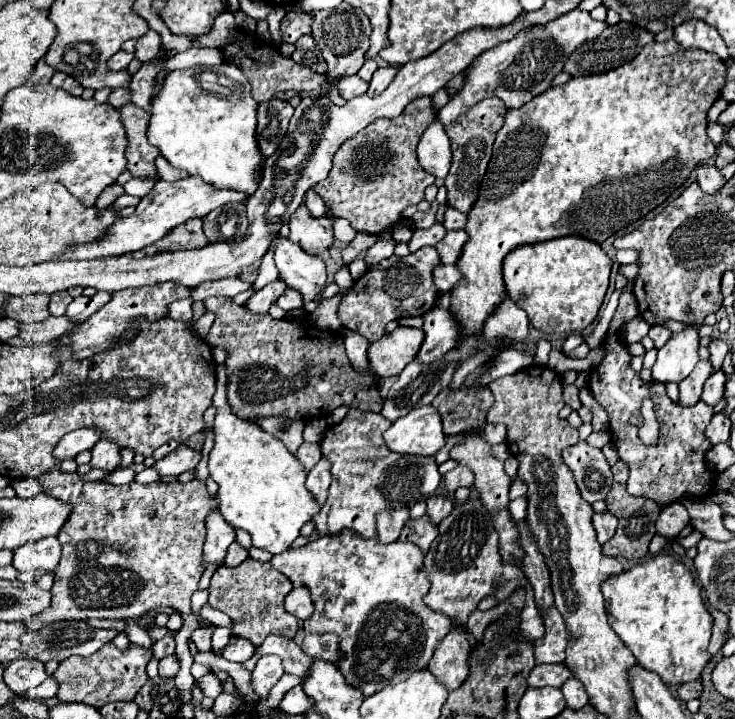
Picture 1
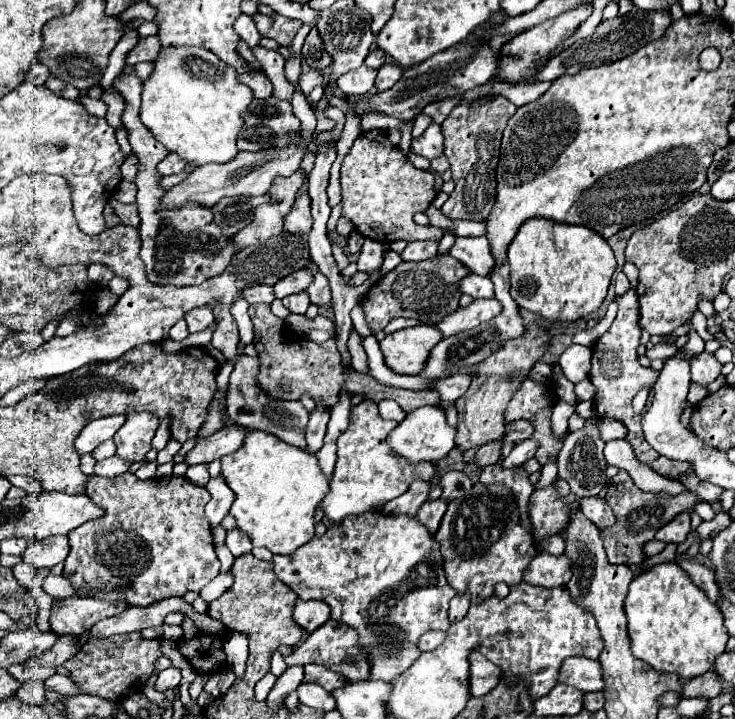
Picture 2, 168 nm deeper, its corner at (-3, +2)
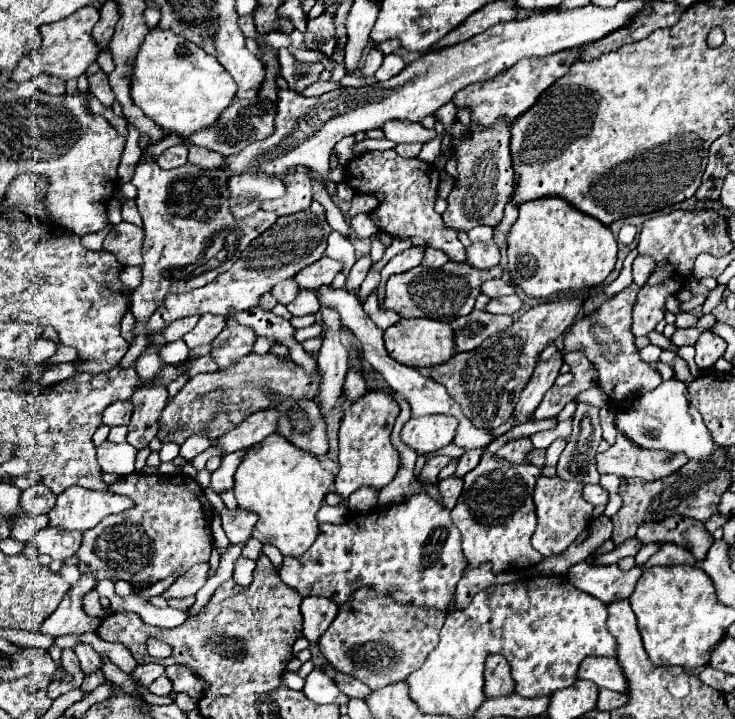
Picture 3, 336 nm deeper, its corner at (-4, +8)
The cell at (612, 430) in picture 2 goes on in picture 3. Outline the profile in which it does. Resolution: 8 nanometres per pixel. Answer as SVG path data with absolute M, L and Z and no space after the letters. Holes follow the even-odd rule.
M618 434L616 442L602 454L596 454L596 466L600 474L616 476L640 476L646 480L656 480L682 468L688 460L682 452L668 454L662 450L644 450L634 446L628 438Z

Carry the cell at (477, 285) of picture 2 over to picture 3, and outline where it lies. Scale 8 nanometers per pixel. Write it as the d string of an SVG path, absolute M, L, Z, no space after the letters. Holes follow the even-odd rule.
M488 280L488 284L484 284L482 288L484 294L488 294L490 298L498 298L498 296L508 296L514 294L516 288L512 284L506 284L504 280Z

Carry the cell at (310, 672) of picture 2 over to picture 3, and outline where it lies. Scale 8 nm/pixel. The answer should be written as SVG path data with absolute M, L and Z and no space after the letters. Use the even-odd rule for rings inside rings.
M324 666L322 668L328 676L332 676L334 680L336 680L336 684L340 686L340 690L346 694L346 696L350 696L350 698L366 698L366 696L370 696L372 694L372 690L366 686L366 684L362 684L360 680L356 680L356 678L352 678L352 676L346 676L346 674L340 674L338 670L334 670L332 666Z

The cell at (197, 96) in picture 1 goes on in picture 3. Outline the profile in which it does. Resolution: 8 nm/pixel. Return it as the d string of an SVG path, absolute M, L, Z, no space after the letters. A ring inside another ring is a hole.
M158 26L152 28L142 40L138 52L134 54L132 74L130 74L130 98L148 118L152 118L164 130L170 130L180 136L190 136L200 128L212 126L216 122L216 116L220 116L220 112L228 108L234 94L236 94L236 84L232 76L228 76L228 72L220 66L220 62L214 56L208 56L196 44L176 36L170 30L162 30Z

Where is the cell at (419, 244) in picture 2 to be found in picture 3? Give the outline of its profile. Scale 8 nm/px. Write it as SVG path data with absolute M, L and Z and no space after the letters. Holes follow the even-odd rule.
M414 246L410 250L404 250L404 252L396 254L394 258L390 258L390 262L380 270L380 276L382 276L380 286L378 286L378 304L380 304L380 308L384 306L384 298L386 298L384 288L386 288L388 278L392 274L402 274L402 272L408 272L410 268L418 266L422 262L422 252L424 252L424 248L418 248L418 246Z

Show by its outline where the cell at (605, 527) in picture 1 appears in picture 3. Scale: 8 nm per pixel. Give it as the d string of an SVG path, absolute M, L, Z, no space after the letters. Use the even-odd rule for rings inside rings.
M584 486L584 500L590 502L592 506L608 504L608 492L602 486Z

